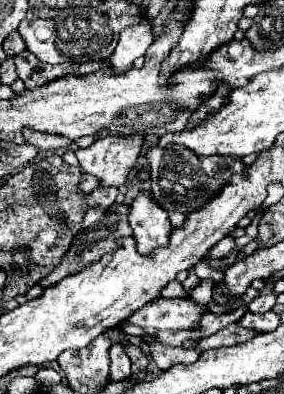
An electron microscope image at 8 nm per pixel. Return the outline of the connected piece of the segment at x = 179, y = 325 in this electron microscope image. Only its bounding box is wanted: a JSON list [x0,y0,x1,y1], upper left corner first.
[124,297,206,329]

